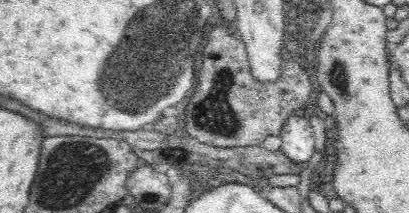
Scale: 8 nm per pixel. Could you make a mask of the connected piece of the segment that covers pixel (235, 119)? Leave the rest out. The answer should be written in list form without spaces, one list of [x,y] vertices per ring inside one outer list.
[[[219,23],[207,37],[207,46],[202,54],[203,64],[199,70],[199,77],[186,104],[187,132],[197,138],[199,142],[221,148],[263,146],[270,136],[280,137],[283,124],[291,116],[293,110],[308,107],[311,94],[316,91],[316,84],[311,79],[310,71],[305,64],[297,61],[283,60],[279,78],[272,83],[259,83],[249,73],[249,61],[243,51],[243,42],[236,36],[232,28],[223,28]]]

